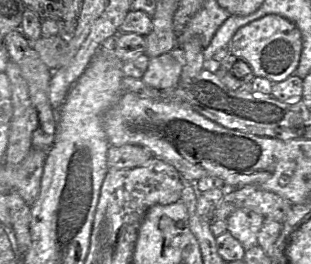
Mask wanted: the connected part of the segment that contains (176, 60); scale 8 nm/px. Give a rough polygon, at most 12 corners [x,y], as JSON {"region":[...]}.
{"region":[[182,47],[149,59],[142,81],[156,89],[178,84]]}

